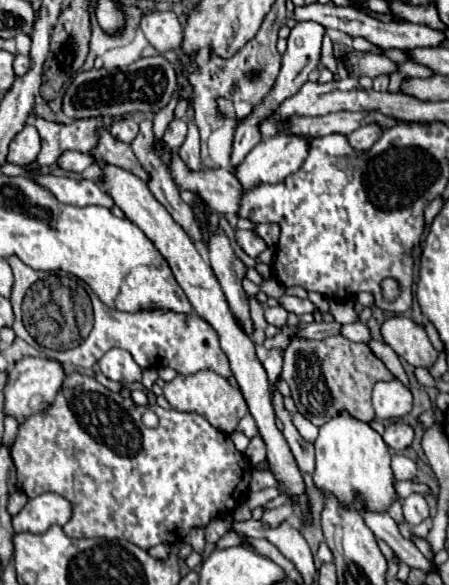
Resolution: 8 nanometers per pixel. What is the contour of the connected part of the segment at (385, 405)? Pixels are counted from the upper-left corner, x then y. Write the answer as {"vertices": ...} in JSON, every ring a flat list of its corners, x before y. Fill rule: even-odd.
{"vertices":[[398,380,378,382,372,392,372,404,378,420,400,420,412,410,412,394]]}

